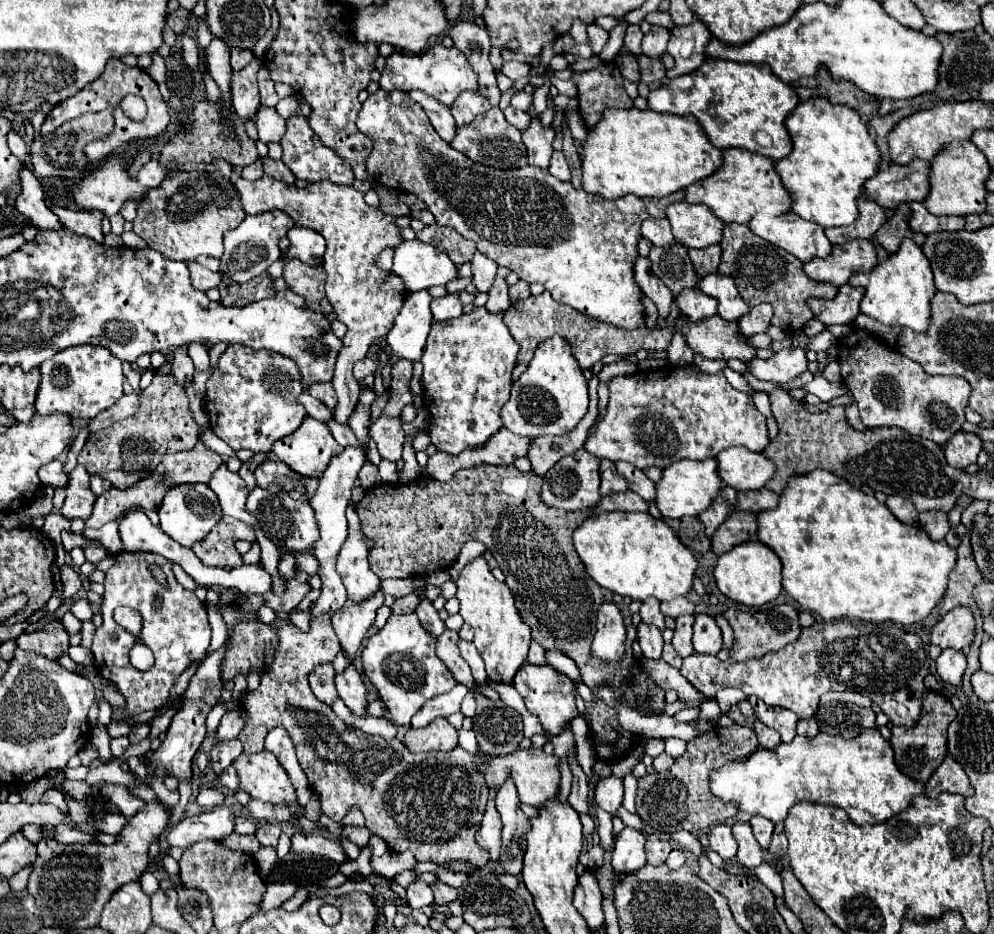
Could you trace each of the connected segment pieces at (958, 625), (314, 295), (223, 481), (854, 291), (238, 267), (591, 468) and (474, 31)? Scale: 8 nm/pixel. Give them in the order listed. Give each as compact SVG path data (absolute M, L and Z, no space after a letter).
M968 607L950 609L934 627L932 627L932 645L940 649L958 649L962 651L974 639L974 615Z
M284 259L284 281L288 289L302 295L308 309L318 313L332 313L332 307L324 293L326 273L320 267L304 265L298 259Z
M226 465L218 467L216 473L212 475L212 481L208 483L210 489L218 495L222 513L228 517L234 517L238 521L244 521L252 527L258 525L256 517L246 509L246 499L248 499L248 487L246 483L240 479L240 475L230 473L226 469Z
M842 285L834 299L828 299L828 301L808 299L808 307L814 313L814 317L824 325L834 325L834 323L848 325L860 313L858 307L860 307L862 295L864 295L864 289Z
M268 211L260 215L248 215L236 229L224 235L224 255L220 257L220 273L228 275L236 283L246 283L252 277L264 273L274 261L280 259L278 241L294 227L294 221L284 211Z
M580 449L564 459L560 459L544 477L540 499L548 507L556 507L562 511L578 511L578 509L594 509L600 503L600 475L598 475L600 459L592 457L586 449Z
M460 21L450 29L450 37L454 45L468 57L470 67L478 75L480 95L490 101L490 105L498 105L500 101L500 89L496 85L494 67L488 61L490 51L490 37L486 27L478 27L474 21Z

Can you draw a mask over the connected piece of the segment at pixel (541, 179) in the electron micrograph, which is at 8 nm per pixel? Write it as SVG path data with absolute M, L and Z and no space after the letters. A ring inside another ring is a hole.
M378 89L374 95L370 95L364 103L362 103L362 111L358 113L358 119L356 119L356 127L368 135L372 141L374 141L374 149L372 153L366 157L366 173L376 181L376 183L382 183L390 189L398 189L398 191L408 191L408 193L414 193L418 199L422 199L426 203L426 209L436 217L436 223L438 225L446 225L446 227L454 227L462 237L466 239L472 239L476 245L478 245L478 251L484 253L486 257L494 259L500 267L508 267L512 269L514 273L518 273L520 279L528 281L528 283L542 283L544 289L548 289L552 293L552 299L558 301L558 303L564 303L564 305L570 305L574 309L578 309L580 313L586 313L588 317L596 317L600 321L608 321L616 327L624 327L624 329L636 329L646 313L644 313L644 305L642 305L642 291L638 289L636 281L634 281L634 259L638 257L636 253L636 243L640 239L640 225L644 219L648 219L648 211L646 211L646 205L642 203L640 197L618 197L616 201L608 201L600 195L590 195L586 193L584 189L574 189L568 181L560 181L556 177L552 177L548 171L540 169L540 167L534 167L534 165L528 165L528 167L522 167L522 169L506 169L506 171L500 171L500 169L492 169L492 167L486 167L486 165L480 165L480 163L474 163L470 161L468 157L464 157L464 153L458 153L456 149L452 149L446 141L440 139L440 135L432 129L424 109L420 105L416 105L408 93L404 91L392 91L392 93L386 93L382 89Z

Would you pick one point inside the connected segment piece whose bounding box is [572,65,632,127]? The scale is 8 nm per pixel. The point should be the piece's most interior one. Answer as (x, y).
(603, 88)

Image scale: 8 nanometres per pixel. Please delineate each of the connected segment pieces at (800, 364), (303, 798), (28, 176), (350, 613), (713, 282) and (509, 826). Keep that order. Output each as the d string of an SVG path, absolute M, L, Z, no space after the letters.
M790 347L774 353L770 359L752 359L748 369L760 381L786 383L806 371L806 365L806 351L800 347Z
M282 727L272 729L272 731L268 733L268 737L266 737L266 749L278 757L280 765L286 769L288 777L292 779L292 783L294 783L294 787L296 787L296 793L298 793L300 805L302 805L302 815L297 819L302 825L303 832L313 833L320 825L318 826L317 823L310 823L310 821L306 819L305 811L306 801L312 797L312 789L310 789L310 785L308 785L308 779L306 779L302 767L298 765L296 751L294 751L294 745L292 745L288 733L286 733Z
M24 167L20 179L22 179L22 191L16 199L16 209L28 219L28 225L34 225L36 229L52 229L52 231L64 229L60 219L44 205L42 185L34 177L34 173Z
M378 591L374 597L364 601L362 605L356 605L352 601L346 601L340 611L332 615L332 627L338 635L338 641L342 645L342 651L350 661L354 661L364 635L374 623L376 609L382 605L384 593Z
M708 273L698 281L698 289L718 301L718 315L726 321L736 321L746 315L750 307L738 295L734 281L722 273Z
M512 779L504 781L504 785L498 789L496 809L504 823L500 863L508 873L520 873L522 855L526 851L526 833L530 829L530 819L520 809L520 799Z

